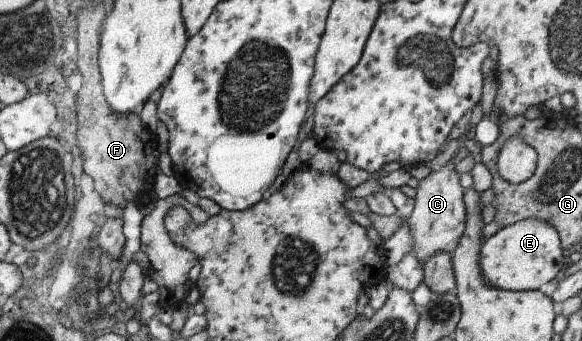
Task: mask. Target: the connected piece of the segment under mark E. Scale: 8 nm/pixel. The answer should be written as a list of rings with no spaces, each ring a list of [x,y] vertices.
[[[526,218],[499,229],[485,240],[478,250],[478,266],[482,280],[492,288],[512,292],[544,290],[565,268],[562,251],[558,234],[548,222]]]

